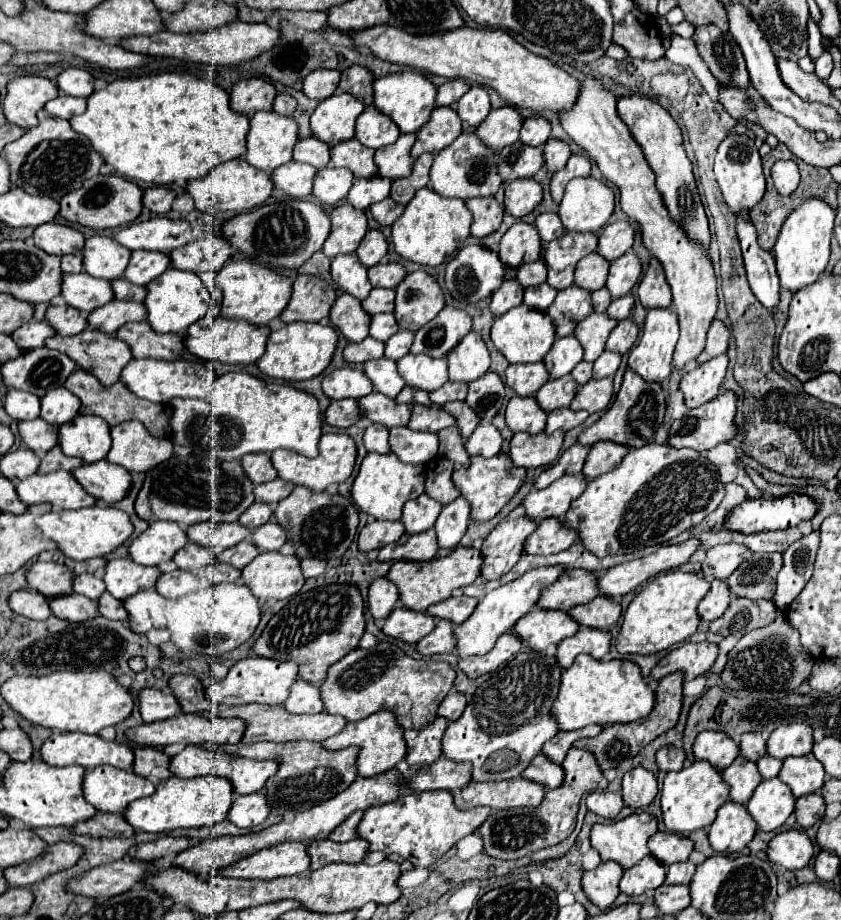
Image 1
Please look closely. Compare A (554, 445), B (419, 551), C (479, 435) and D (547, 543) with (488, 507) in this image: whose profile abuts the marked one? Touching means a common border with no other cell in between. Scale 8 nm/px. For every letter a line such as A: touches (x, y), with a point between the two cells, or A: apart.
A: touches (516, 465)
B: apart
C: touches (485, 456)
D: apart

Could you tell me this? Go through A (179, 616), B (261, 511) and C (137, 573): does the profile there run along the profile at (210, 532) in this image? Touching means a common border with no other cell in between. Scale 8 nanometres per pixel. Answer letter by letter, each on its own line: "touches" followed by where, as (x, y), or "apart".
A: apart
B: touches (244, 526)
C: apart

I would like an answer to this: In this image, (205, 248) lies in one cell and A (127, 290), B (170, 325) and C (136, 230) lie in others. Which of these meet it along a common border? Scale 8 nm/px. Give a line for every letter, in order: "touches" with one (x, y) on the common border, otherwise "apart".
A: apart
B: touches (183, 269)
C: touches (179, 247)

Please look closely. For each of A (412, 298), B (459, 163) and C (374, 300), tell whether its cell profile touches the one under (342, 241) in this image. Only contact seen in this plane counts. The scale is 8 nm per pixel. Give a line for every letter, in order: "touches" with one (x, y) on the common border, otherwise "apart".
A: apart
B: apart
C: apart

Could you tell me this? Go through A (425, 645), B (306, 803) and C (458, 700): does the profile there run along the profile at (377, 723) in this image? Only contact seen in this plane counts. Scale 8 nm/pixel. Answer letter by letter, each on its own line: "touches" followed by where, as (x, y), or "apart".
A: apart
B: touches (342, 749)
C: apart

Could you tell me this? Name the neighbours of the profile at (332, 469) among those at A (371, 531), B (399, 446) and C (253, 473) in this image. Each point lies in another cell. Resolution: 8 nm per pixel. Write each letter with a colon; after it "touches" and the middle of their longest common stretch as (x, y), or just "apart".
A: apart
B: apart
C: touches (273, 465)

